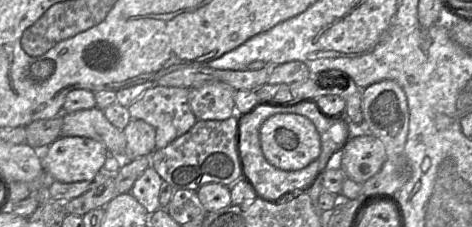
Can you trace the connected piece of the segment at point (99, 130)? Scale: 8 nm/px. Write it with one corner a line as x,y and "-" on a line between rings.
94,107
60,115
63,116
61,136
94,139
104,144
110,153
122,159
126,148
126,137
122,130
107,120
102,109

